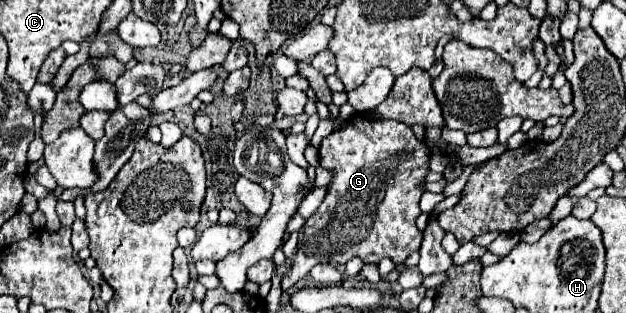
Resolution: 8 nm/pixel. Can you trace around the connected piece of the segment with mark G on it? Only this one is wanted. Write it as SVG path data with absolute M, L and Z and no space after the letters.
M355 113L339 131L333 131L323 139L319 149L319 163L333 171L333 179L329 183L325 201L305 223L303 239L297 247L293 267L281 283L283 291L291 289L299 279L309 275L311 267L317 263L345 265L353 257L359 257L363 263L379 263L379 259L389 257L399 265L419 249L423 239L423 233L415 227L415 219L421 213L419 197L423 193L423 179L429 171L429 147L427 143L417 141L409 125L397 121L369 121L363 119L361 113Z

